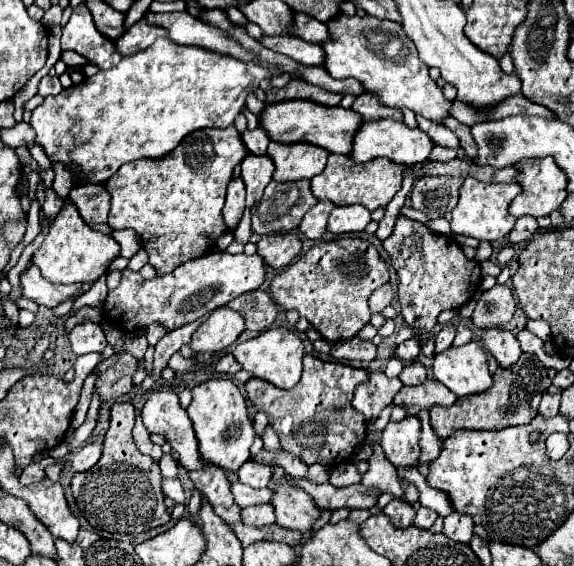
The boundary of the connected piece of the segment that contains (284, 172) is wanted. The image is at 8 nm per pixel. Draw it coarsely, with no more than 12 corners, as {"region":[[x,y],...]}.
{"region":[[271,141],[275,181],[311,179],[329,151],[311,143]]}

